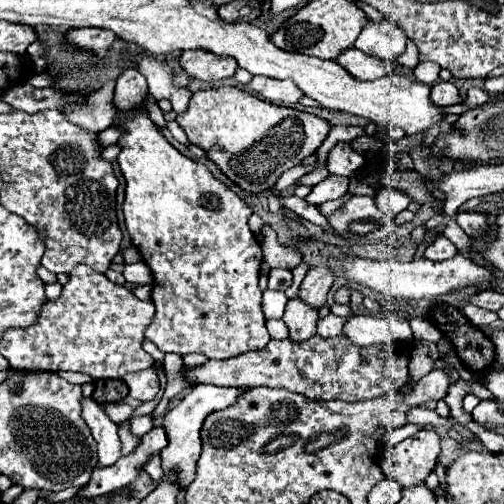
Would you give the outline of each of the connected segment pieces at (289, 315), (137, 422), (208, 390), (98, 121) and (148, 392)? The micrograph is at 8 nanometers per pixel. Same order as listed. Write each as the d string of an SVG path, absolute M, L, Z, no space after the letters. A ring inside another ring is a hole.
M295 297L287 303L285 315L283 315L283 321L289 327L293 341L305 341L305 339L313 337L317 319L319 319L319 313L299 297Z
M143 415L143 417L131 419L131 433L133 435L143 437L149 429L153 429L153 417L151 415Z
M197 385L183 397L183 401L179 401L179 405L175 405L163 417L163 429L167 433L167 447L159 453L161 455L161 467L163 467L165 475L177 477L177 483L181 489L187 489L195 479L195 467L197 467L197 459L201 453L199 431L201 431L201 423L205 421L205 415L209 415L209 411L231 407L231 403L237 401L237 395L239 395L239 391L231 389L231 387Z
M107 81L101 89L97 89L91 97L87 97L81 105L77 107L67 107L63 113L71 123L77 123L85 129L91 131L105 131L109 127L109 123L113 123L113 87L115 81Z
M153 367L139 371L139 373L123 375L123 381L129 387L129 395L141 403L151 401L159 391L159 377L157 377L157 371Z

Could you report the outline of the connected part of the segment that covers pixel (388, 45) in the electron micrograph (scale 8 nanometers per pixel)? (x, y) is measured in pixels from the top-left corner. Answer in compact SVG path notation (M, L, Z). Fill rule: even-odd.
M367 19L367 25L363 27L361 35L355 41L355 47L365 51L367 55L395 63L397 57L405 51L405 43L407 43L407 35L395 21Z

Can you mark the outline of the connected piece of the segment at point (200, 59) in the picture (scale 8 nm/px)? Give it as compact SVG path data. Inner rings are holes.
M193 49L193 51L183 51L181 67L191 77L197 77L203 81L217 81L217 79L233 77L237 63L233 57L219 57L205 49L201 49L201 51Z

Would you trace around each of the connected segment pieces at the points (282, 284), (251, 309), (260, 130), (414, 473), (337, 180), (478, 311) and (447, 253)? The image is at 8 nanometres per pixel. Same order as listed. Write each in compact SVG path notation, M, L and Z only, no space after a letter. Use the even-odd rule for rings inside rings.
M271 269L269 273L269 289L285 291L293 283L293 275L289 269Z
M117 111L115 117L131 117L129 123L121 125L127 133L119 141L123 151L117 157L127 181L123 203L125 227L131 243L153 273L151 299L157 313L145 329L145 337L163 353L203 353L209 359L231 359L247 351L259 351L271 337L261 311L259 269L263 253L257 237L247 225L253 213L251 207L247 207L245 201L241 201L229 187L217 181L203 163L187 159L169 145L145 113Z
M229 85L195 91L187 111L177 115L177 123L185 131L189 143L201 147L207 159L251 195L259 195L273 187L287 169L297 167L305 157L315 153L331 131L327 121L311 113L271 105L241 87Z
M423 429L415 437L409 437L393 449L386 450L379 466L385 477L397 481L401 487L413 487L417 483L425 483L429 473L435 469L437 457L439 435Z
M329 175L325 181L321 181L319 185L313 187L313 191L311 191L311 195L307 197L307 201L313 203L313 205L317 205L317 203L341 199L341 197L347 193L347 185L349 185L349 179L347 179L347 177Z
M465 305L465 307L463 307L463 313L465 313L465 317L467 317L473 325L477 325L477 327L481 327L481 325L491 325L491 323L497 321L497 313L485 311L485 309L475 307L475 305Z
M437 235L437 239L425 249L423 257L431 259L431 261L451 259L451 257L455 257L455 245L445 235Z

